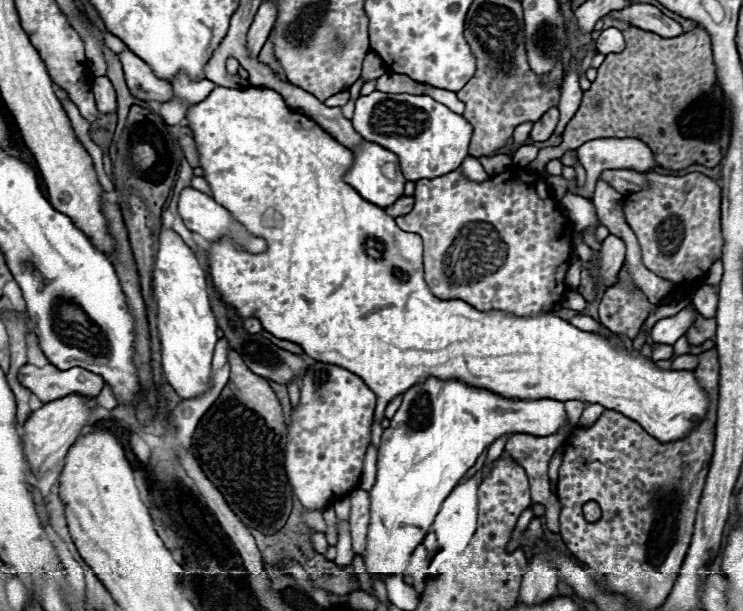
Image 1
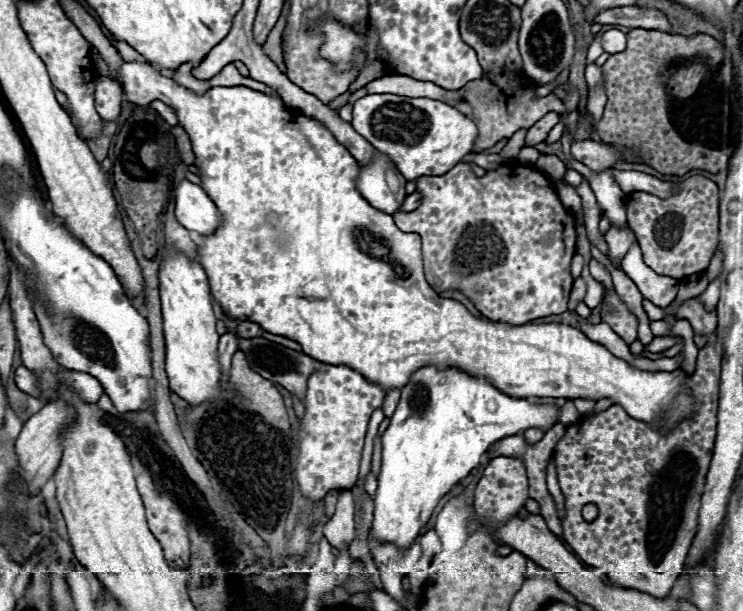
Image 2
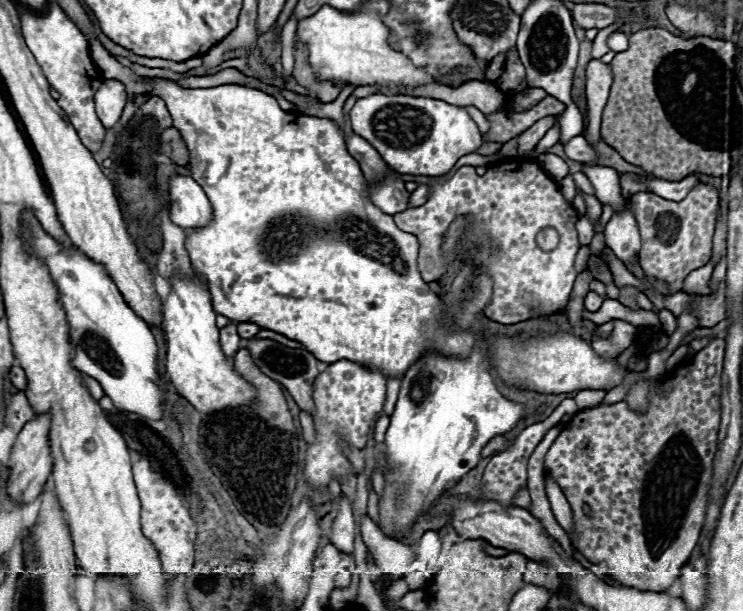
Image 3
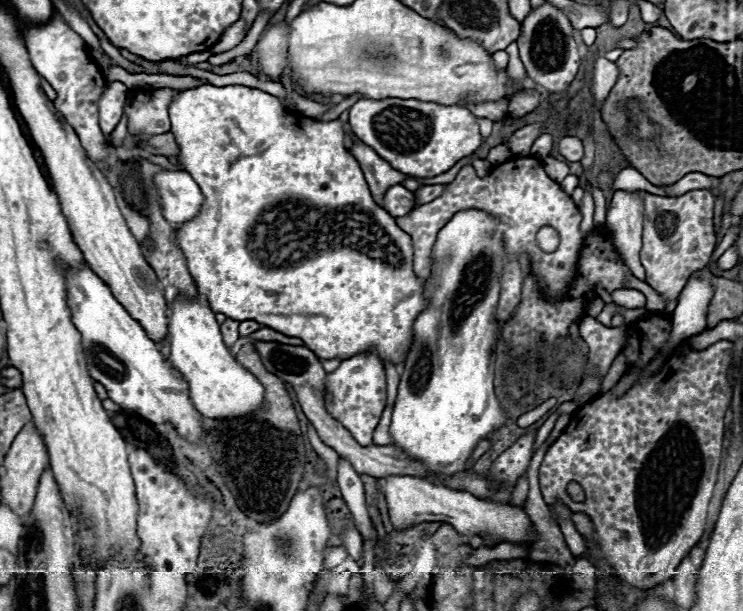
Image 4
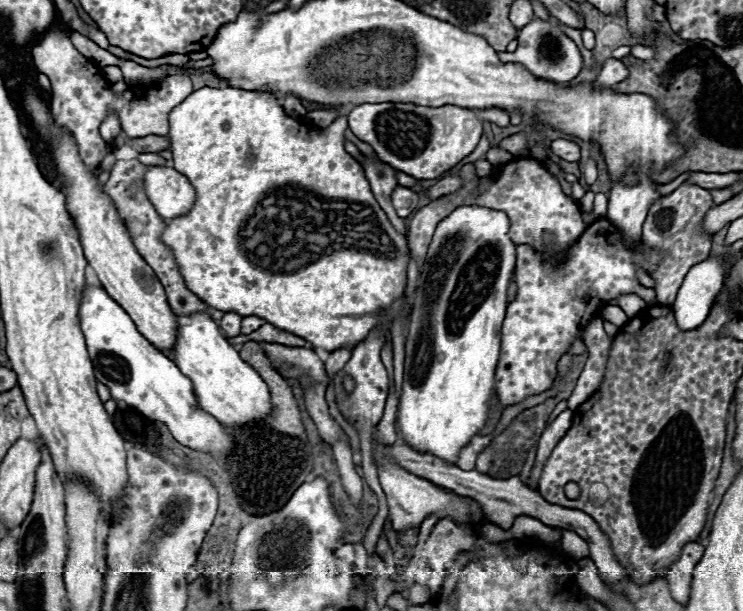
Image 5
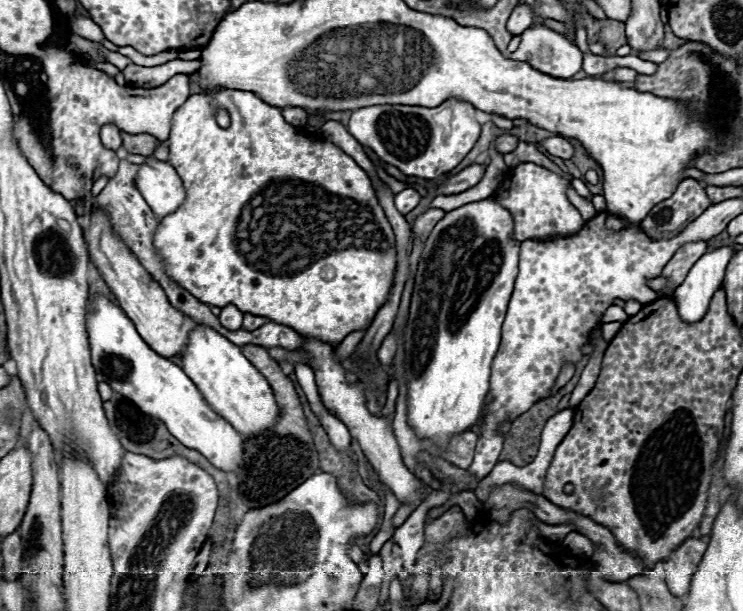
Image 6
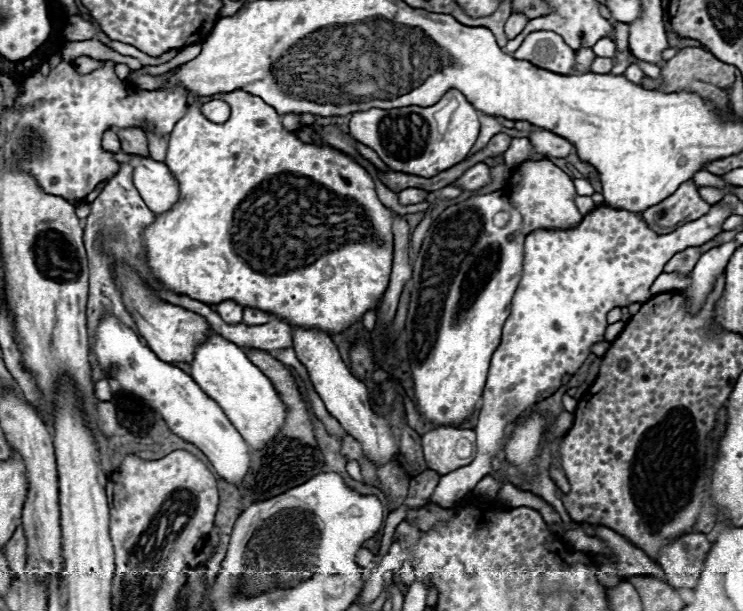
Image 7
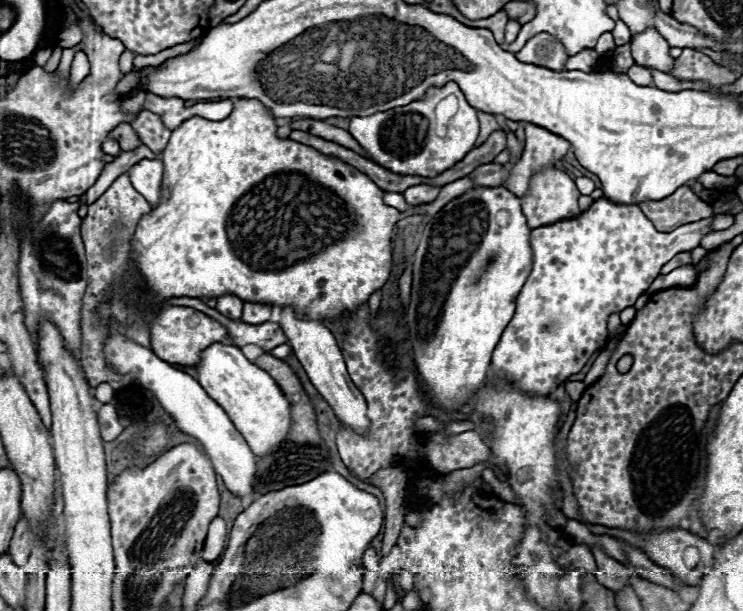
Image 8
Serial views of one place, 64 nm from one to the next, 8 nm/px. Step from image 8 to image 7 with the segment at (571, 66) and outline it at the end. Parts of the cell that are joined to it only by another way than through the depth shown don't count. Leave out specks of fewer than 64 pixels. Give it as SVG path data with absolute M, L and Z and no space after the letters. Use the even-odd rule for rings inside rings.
M581 47L576 54L575 70L587 73L594 58L596 58L596 55L592 49Z

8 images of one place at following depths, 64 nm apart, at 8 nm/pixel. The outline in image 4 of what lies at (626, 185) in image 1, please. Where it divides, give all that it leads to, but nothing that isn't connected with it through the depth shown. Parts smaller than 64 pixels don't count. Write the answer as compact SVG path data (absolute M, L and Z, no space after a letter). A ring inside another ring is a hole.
M690 172L682 180L678 180L676 184L662 184L660 188L666 190L666 196L676 198L676 196L682 196L690 190L700 190L700 188L712 190L716 184L718 184L718 178L714 178L714 176L704 176L700 172Z

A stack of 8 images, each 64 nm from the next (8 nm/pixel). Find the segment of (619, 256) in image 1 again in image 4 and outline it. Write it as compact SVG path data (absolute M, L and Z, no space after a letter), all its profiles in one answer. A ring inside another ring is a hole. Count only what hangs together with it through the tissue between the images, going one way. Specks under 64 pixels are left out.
M616 190L612 196L610 212L606 216L606 228L612 236L612 244L630 272L644 280L644 268L638 260L638 252L642 248L642 196L646 192L622 192Z

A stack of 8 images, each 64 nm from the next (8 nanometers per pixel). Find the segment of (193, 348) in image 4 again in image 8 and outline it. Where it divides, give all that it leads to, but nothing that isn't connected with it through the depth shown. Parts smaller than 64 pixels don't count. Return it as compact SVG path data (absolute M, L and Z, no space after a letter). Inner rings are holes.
M224 342L210 344L202 350L196 370L200 386L226 410L256 456L264 456L264 452L270 452L276 444L280 444L280 440L284 440L292 424L290 404L268 372L252 364L238 346Z

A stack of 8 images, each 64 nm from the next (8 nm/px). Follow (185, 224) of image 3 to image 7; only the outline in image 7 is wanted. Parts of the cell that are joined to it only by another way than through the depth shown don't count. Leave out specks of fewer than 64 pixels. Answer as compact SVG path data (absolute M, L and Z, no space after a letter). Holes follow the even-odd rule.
M142 158L134 168L134 186L154 214L168 212L180 196L180 188L164 162Z

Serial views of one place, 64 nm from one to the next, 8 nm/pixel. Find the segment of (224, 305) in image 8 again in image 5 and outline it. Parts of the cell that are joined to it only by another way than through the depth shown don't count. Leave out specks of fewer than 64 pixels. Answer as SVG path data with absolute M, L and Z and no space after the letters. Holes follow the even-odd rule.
M226 312L224 314L224 318L220 322L220 328L222 328L222 332L224 332L224 336L228 340L230 338L236 338L240 334L240 322L242 322L242 318L236 316L236 314L232 314L232 312Z

